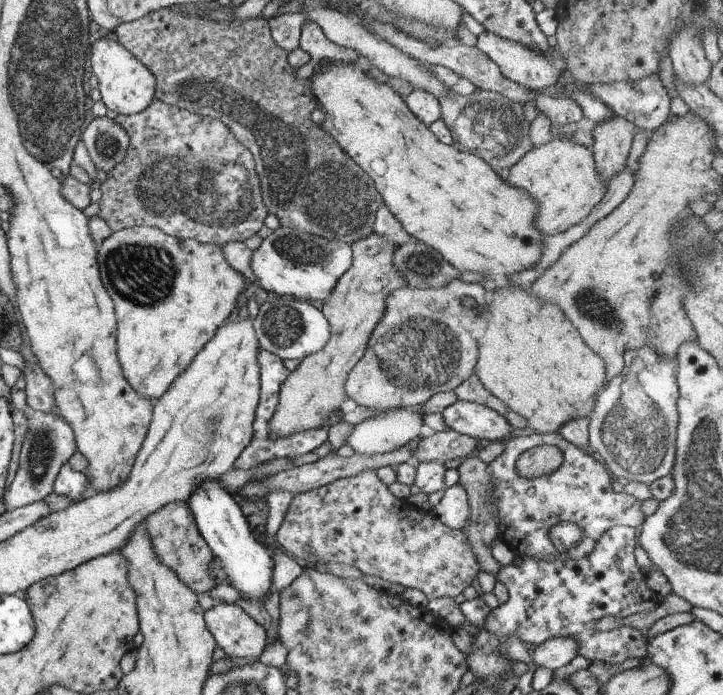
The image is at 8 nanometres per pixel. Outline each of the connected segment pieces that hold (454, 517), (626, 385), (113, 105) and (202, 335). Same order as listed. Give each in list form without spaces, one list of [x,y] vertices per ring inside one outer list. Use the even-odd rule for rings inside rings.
[[[456,485],[443,491],[438,504],[431,509],[433,516],[451,530],[462,531],[469,520],[469,506],[465,490]]]
[[[641,346],[639,350],[627,350],[623,354],[621,372],[607,380],[597,392],[591,414],[587,416],[588,447],[611,473],[612,477],[624,477],[628,482],[649,485],[653,480],[669,474],[675,458],[675,437],[678,423],[674,361],[665,356],[657,356],[651,346]]]
[[[94,31],[88,44],[91,52],[89,64],[108,114],[129,116],[145,110],[154,99],[155,79],[149,69],[109,34],[102,38]]]
[[[143,225],[112,232],[97,247],[96,259],[99,280],[113,303],[114,315],[117,318],[117,340],[115,340],[115,346],[117,348],[116,356],[117,360],[119,360],[119,366],[121,366],[121,372],[123,372],[127,384],[137,394],[141,394],[141,396],[145,396],[145,398],[155,402],[171,386],[173,380],[189,366],[189,362],[205,346],[205,343],[208,343],[215,336],[215,332],[223,326],[223,323],[232,318],[231,314],[235,308],[237,297],[246,287],[243,276],[225,262],[225,256],[221,254],[221,245],[209,244],[209,242],[201,243],[195,239],[178,239],[175,236],[166,235],[162,229]]]

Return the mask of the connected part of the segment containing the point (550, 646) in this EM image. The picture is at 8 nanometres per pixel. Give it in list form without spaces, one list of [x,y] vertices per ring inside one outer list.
[[[573,638],[547,639],[535,647],[530,652],[531,664],[535,668],[549,668],[551,671],[558,672],[558,669],[571,662],[571,659],[577,655],[577,642]]]

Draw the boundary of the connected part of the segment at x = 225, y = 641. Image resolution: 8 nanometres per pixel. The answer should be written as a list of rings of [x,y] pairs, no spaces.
[[[216,602],[203,613],[209,634],[226,656],[257,658],[265,646],[265,626],[257,624],[238,605]]]

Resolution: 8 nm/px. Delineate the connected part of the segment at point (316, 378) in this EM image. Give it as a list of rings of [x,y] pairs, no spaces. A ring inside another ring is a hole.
[[[371,232],[369,236],[353,241],[350,244],[350,249],[352,259],[349,268],[337,279],[337,284],[333,286],[333,292],[322,303],[321,311],[327,322],[329,322],[329,330],[331,330],[329,340],[325,342],[321,350],[301,359],[297,367],[293,371],[289,371],[289,376],[283,380],[283,384],[279,387],[277,393],[277,408],[275,408],[273,416],[269,418],[269,428],[271,428],[273,436],[289,436],[293,432],[303,432],[303,430],[317,428],[319,425],[325,424],[325,420],[335,410],[339,410],[341,402],[346,400],[344,386],[347,375],[353,365],[363,356],[369,336],[371,336],[373,328],[377,326],[383,312],[385,312],[385,298],[393,290],[408,286],[405,278],[393,266],[395,244],[389,244],[385,238]]]

